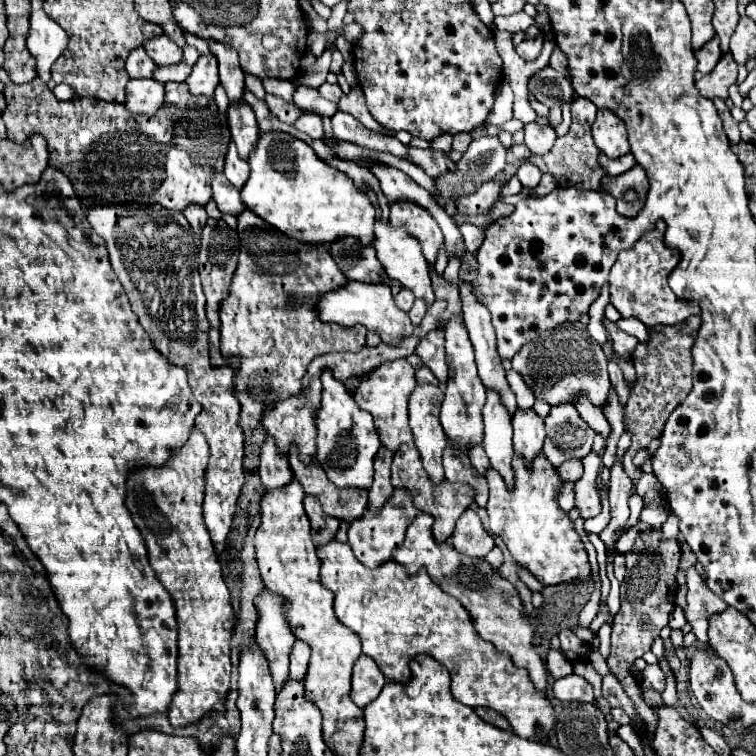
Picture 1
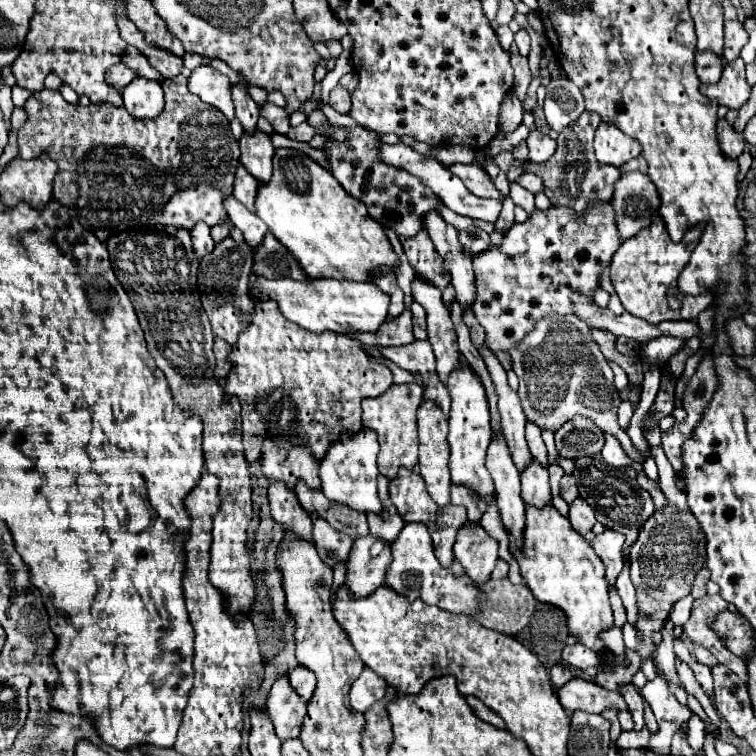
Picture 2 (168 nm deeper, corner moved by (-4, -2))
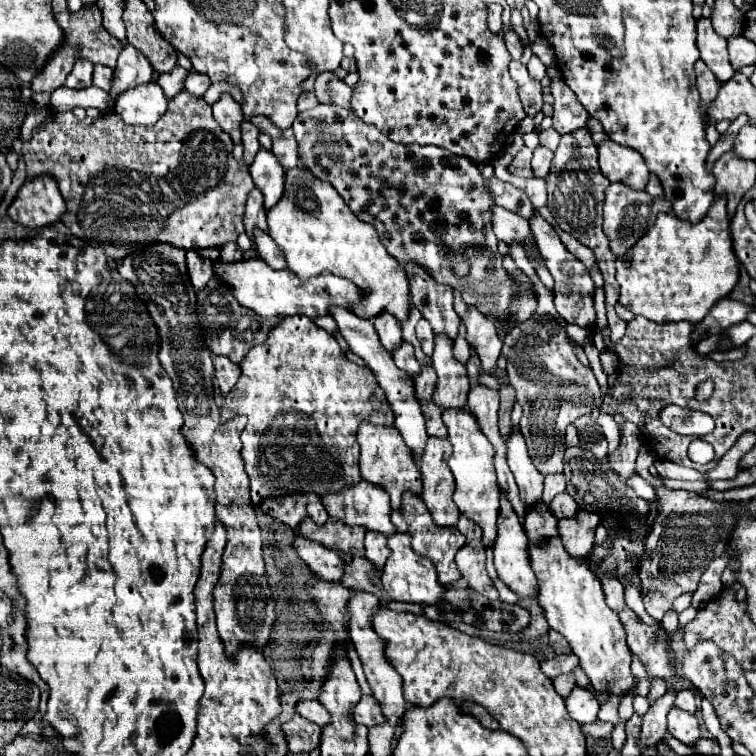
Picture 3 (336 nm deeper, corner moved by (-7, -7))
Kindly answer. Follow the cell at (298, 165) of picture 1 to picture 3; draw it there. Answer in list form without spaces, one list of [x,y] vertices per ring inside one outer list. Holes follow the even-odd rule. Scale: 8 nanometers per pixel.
[[[306,168],[286,170],[284,194],[282,194],[280,202],[266,212],[268,222],[270,222],[270,236],[282,248],[286,262],[288,262],[288,268],[302,280],[308,280],[308,278],[318,276],[322,272],[330,272],[330,274],[348,278],[358,288],[362,288],[362,292],[366,294],[366,302],[351,306],[353,312],[356,312],[362,318],[372,318],[372,316],[378,316],[382,310],[390,310],[390,314],[394,314],[402,322],[408,316],[408,276],[406,276],[404,268],[398,264],[398,260],[394,256],[390,256],[386,252],[386,248],[380,242],[374,226],[362,222],[346,206],[342,196],[332,186],[328,186],[328,182],[324,182],[324,190],[314,192],[312,186],[308,186],[314,180],[316,180],[314,174],[310,174],[310,170],[306,170]]]

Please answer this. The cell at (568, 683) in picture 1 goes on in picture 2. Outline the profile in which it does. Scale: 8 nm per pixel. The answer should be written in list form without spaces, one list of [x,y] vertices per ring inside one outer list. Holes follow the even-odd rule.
[[[573,677],[567,685],[559,689],[559,701],[567,711],[585,711],[585,713],[603,713],[607,707],[619,711],[627,709],[627,703],[621,693],[607,691],[595,685],[591,679]]]

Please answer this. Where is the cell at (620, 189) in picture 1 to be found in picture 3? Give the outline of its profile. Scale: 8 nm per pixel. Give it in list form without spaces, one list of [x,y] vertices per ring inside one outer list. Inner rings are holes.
[[[614,182],[606,190],[606,202],[604,202],[604,232],[610,238],[610,248],[612,252],[626,254],[656,222],[658,212],[670,212],[672,206],[666,198],[654,198],[644,190],[632,190],[624,182]]]

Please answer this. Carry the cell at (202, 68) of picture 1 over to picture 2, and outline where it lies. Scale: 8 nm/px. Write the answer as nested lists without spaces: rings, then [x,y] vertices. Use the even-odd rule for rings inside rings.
[[[205,65],[195,69],[189,79],[189,91],[195,93],[201,101],[217,107],[229,121],[235,117],[229,79],[223,77],[219,71]]]

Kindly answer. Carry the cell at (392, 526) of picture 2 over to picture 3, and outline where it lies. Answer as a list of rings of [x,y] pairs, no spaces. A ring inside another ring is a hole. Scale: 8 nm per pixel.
[[[368,532],[366,534],[366,554],[364,554],[378,570],[382,570],[386,558],[390,556],[388,548],[388,538],[378,532]]]

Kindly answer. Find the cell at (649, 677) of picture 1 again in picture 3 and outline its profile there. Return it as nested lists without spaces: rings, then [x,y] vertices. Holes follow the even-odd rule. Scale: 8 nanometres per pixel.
[[[672,706],[668,712],[668,730],[684,744],[694,744],[700,740],[700,724],[696,714],[684,712],[678,706]]]

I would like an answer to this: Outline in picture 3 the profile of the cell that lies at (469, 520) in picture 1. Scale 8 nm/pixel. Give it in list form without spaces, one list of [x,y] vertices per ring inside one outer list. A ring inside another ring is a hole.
[[[472,540],[460,548],[456,554],[456,566],[472,590],[488,600],[498,600],[498,592],[486,572],[486,550],[482,540]]]

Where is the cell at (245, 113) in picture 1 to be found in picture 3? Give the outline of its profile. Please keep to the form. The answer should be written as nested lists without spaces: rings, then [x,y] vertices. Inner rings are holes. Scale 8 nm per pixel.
[[[260,148],[250,166],[250,174],[252,174],[256,188],[264,194],[264,206],[266,208],[274,206],[274,202],[278,202],[278,198],[282,198],[284,168],[278,162],[278,158],[270,150]]]

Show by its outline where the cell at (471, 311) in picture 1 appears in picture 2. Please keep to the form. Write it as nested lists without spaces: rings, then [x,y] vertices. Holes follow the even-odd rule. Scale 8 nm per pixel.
[[[483,349],[481,355],[483,355],[483,359],[489,367],[491,379],[495,383],[495,389],[497,389],[497,395],[499,395],[501,431],[505,435],[509,449],[511,449],[511,457],[515,461],[515,467],[519,471],[523,471],[533,461],[529,447],[527,447],[527,441],[525,441],[525,413],[519,405],[517,393],[507,385],[505,369],[499,365],[499,361],[493,357],[493,353]]]

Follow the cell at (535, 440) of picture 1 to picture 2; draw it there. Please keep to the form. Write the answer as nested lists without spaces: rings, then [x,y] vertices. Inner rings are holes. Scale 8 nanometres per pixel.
[[[533,461],[521,473],[521,495],[525,505],[545,507],[551,503],[551,487],[549,487],[549,471],[537,461]]]

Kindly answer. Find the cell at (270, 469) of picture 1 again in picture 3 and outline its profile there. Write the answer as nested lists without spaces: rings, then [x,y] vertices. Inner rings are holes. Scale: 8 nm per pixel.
[[[294,530],[294,548],[298,556],[324,580],[338,582],[342,578],[342,560],[338,558],[338,554],[334,554],[326,546],[312,542],[304,538],[298,530]]]

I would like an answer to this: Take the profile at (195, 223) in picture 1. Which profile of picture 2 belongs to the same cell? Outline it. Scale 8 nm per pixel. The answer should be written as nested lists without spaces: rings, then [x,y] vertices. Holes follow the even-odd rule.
[[[203,223],[195,225],[195,229],[191,231],[191,239],[193,239],[193,251],[195,251],[197,259],[203,259],[215,247],[215,243],[213,243],[213,239],[209,235],[209,229]]]

